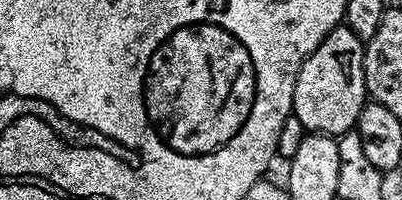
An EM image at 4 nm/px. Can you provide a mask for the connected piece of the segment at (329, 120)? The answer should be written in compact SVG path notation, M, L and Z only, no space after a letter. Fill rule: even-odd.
M344 25L331 29L319 49L305 58L295 81L292 114L299 117L306 132L340 137L356 128L359 113L367 102L364 60L365 43Z

